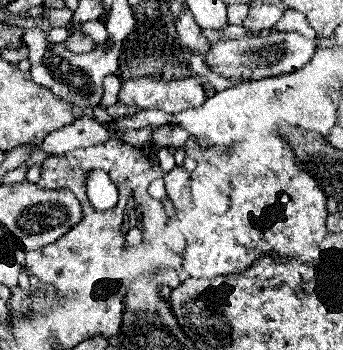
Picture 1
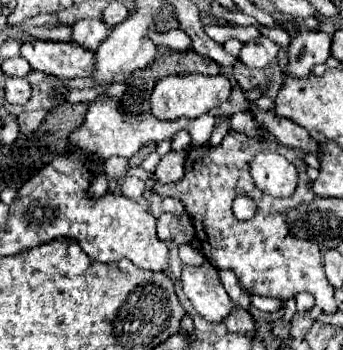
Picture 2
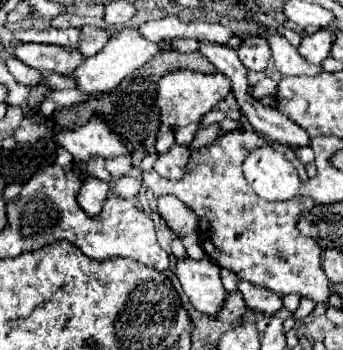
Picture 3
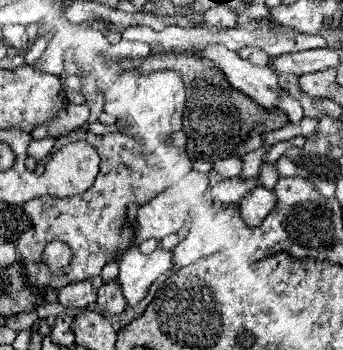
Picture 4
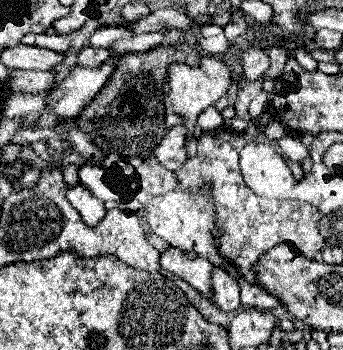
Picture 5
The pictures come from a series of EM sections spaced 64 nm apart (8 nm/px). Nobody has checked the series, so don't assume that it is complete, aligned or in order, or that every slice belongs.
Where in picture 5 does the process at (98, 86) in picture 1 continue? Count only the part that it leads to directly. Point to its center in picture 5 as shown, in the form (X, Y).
(327, 40)

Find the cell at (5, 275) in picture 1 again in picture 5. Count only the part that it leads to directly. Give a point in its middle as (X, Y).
(333, 256)

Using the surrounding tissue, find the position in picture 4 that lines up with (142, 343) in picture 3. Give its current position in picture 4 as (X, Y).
(196, 339)

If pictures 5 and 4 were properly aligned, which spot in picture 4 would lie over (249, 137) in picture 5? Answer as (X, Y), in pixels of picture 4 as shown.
(90, 133)

